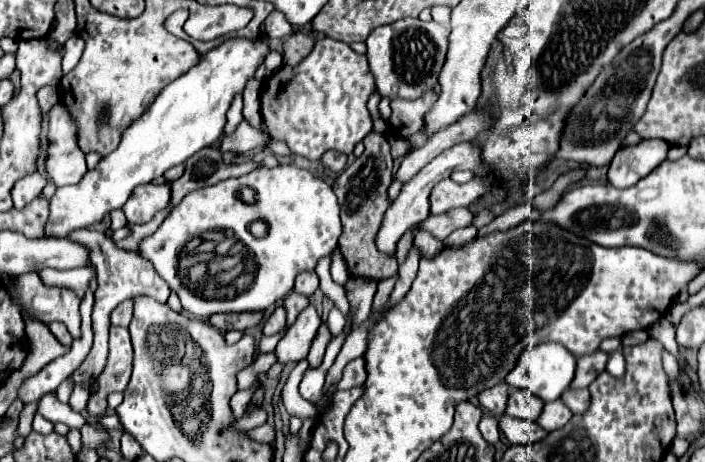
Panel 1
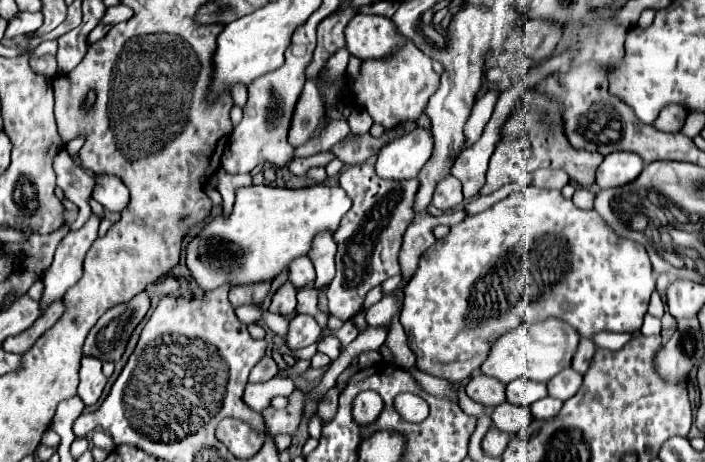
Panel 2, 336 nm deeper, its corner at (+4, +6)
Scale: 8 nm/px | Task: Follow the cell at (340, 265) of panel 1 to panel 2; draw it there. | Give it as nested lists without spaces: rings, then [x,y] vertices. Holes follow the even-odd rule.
[[[301,288],[297,292],[297,312],[313,314],[313,316],[319,314],[317,298],[319,298],[319,290],[315,290],[315,288]]]

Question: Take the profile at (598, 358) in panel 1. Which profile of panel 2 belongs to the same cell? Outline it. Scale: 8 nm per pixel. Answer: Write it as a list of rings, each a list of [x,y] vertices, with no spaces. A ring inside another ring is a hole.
[[[581,338],[579,348],[577,348],[575,356],[573,356],[573,364],[571,364],[571,366],[573,366],[577,372],[585,374],[587,368],[589,368],[589,364],[591,364],[591,358],[593,358],[593,354],[595,354],[595,348],[597,348],[597,346],[593,344],[591,338]]]

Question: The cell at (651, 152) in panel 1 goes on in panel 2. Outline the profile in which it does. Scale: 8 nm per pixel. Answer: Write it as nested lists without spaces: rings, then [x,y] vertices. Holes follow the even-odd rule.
[[[613,152],[605,156],[605,160],[597,168],[597,186],[601,190],[605,188],[617,188],[625,186],[631,180],[635,180],[643,170],[641,158],[633,152]]]

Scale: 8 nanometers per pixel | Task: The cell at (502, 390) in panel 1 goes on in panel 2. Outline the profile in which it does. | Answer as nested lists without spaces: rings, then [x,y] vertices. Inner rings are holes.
[[[479,374],[479,376],[473,376],[469,380],[469,384],[465,386],[469,398],[473,398],[475,402],[483,404],[485,408],[495,408],[499,406],[501,402],[505,402],[505,384],[499,382],[497,378],[491,378],[491,376],[485,376],[485,374]]]

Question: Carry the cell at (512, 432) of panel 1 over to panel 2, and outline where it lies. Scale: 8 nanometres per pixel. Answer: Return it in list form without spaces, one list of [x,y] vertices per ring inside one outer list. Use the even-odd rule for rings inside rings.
[[[503,402],[501,406],[493,408],[491,420],[493,420],[493,426],[497,426],[499,430],[509,432],[509,434],[517,434],[533,422],[533,414],[529,408],[523,408],[523,406],[511,404],[511,402]]]

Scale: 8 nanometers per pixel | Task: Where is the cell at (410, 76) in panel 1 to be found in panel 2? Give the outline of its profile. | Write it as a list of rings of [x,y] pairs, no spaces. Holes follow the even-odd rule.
[[[357,14],[345,28],[347,50],[359,60],[385,58],[385,54],[397,50],[397,42],[401,42],[397,34],[399,32],[391,18]]]

